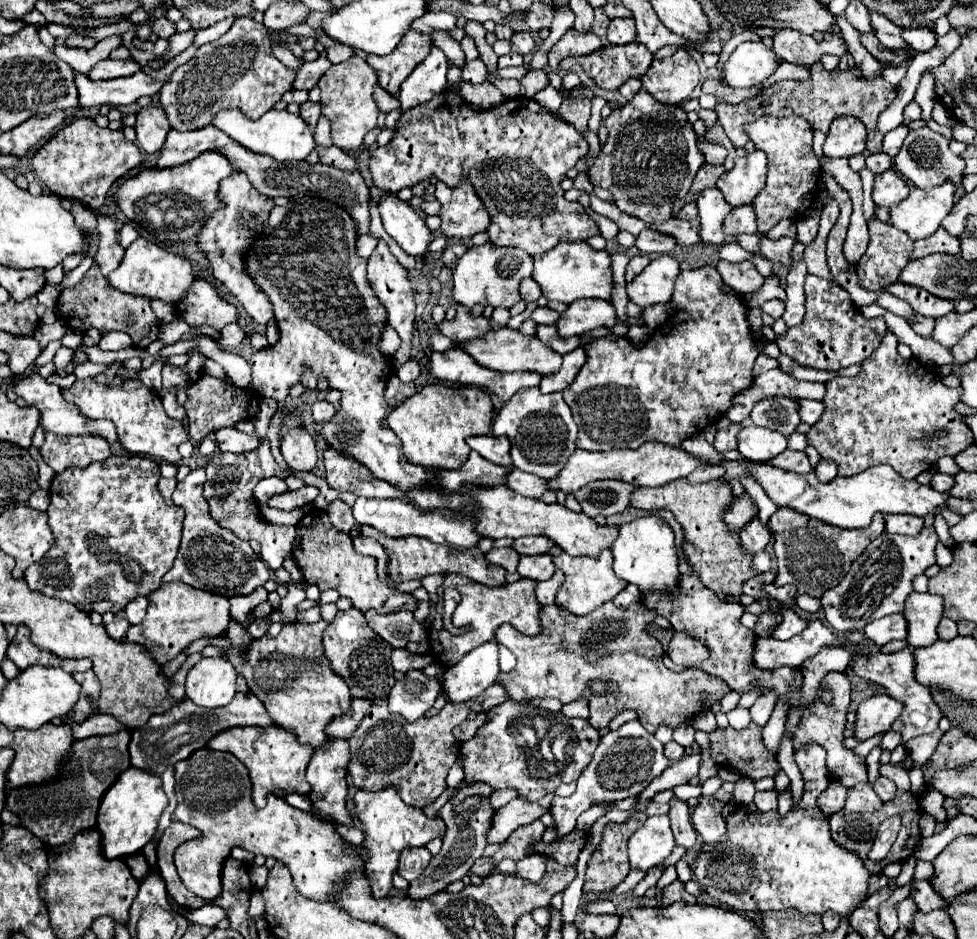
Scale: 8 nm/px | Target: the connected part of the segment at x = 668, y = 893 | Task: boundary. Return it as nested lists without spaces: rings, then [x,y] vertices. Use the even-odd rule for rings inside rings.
[[[675,880],[665,888],[663,898],[661,898],[661,906],[669,906],[669,904],[675,904],[675,902],[687,902],[687,904],[695,904],[697,902],[695,896],[685,892],[685,884],[681,880]]]

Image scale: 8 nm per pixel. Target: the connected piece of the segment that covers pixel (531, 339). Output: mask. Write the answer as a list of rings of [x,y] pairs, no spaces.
[[[503,326],[499,330],[493,330],[481,338],[469,340],[469,342],[461,342],[461,348],[471,354],[481,366],[487,366],[491,370],[497,372],[515,372],[515,370],[529,370],[529,372],[537,372],[541,376],[549,376],[559,372],[561,364],[563,364],[563,356],[557,354],[555,350],[551,350],[547,344],[543,344],[537,336],[525,336],[515,328]]]

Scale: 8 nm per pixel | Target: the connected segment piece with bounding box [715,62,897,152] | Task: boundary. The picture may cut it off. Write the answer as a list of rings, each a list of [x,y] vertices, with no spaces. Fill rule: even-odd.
[[[819,62],[817,66],[811,68],[811,78],[805,82],[797,82],[797,80],[783,80],[773,84],[771,88],[763,90],[759,96],[745,100],[741,104],[717,104],[715,112],[719,122],[723,124],[727,136],[731,138],[731,142],[735,146],[745,146],[747,140],[747,132],[743,132],[743,124],[749,124],[751,120],[757,120],[761,116],[777,116],[777,118],[785,118],[785,116],[803,116],[813,130],[821,130],[821,132],[829,132],[831,122],[837,116],[855,116],[859,118],[865,126],[867,126],[867,134],[869,134],[869,142],[867,148],[871,152],[881,152],[881,144],[883,144],[883,136],[877,132],[875,124],[877,124],[877,116],[879,112],[883,112],[893,100],[895,100],[895,88],[891,88],[891,84],[887,84],[887,80],[883,80],[883,76],[875,76],[875,78],[865,78],[861,74],[861,68],[849,68],[849,70],[825,70]]]

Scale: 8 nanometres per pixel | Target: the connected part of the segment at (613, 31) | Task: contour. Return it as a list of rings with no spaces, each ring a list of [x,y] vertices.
[[[613,18],[607,28],[607,40],[611,44],[635,42],[635,22],[631,18]]]

